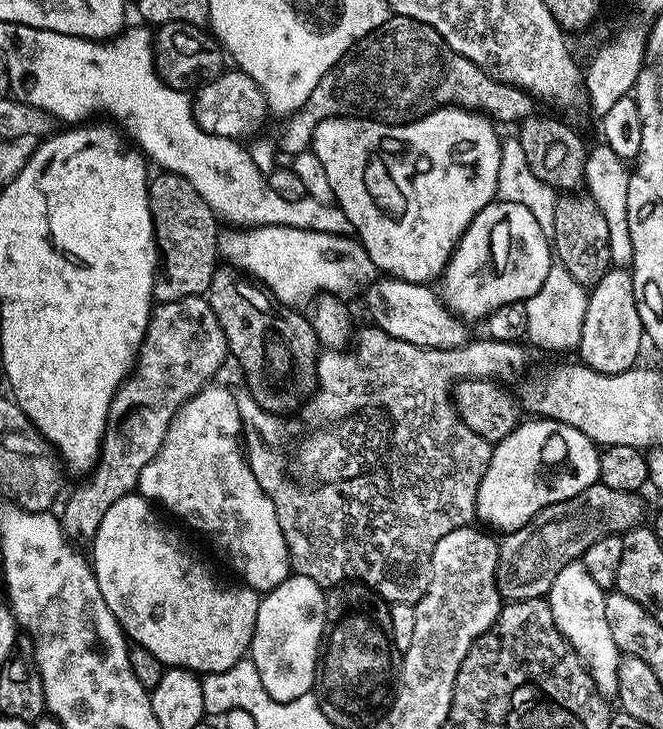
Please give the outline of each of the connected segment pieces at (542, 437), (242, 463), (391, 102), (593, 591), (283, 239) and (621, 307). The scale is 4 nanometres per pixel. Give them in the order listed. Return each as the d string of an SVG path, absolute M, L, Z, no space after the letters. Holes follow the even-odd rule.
M528 419L494 445L492 457L486 466L486 474L482 474L482 482L478 486L476 520L481 525L489 524L484 525L489 529L497 528L492 530L500 534L507 534L526 526L526 522L530 522L546 506L566 502L566 498L582 494L582 490L594 483L593 477L588 477L588 464L584 461L586 441L582 430L574 430L574 426L566 426L566 422L557 420Z
M217 382L209 383L198 394L194 394L174 414L166 430L166 438L140 475L139 495L155 502L161 509L173 512L192 528L212 539L212 544L228 559L228 564L237 572L239 579L261 594L281 584L290 574L288 543L283 537L274 502L259 485L254 470L242 447L240 405L238 396Z
M395 14L378 30L362 37L342 60L328 71L310 90L302 111L312 116L312 124L304 128L314 138L320 122L335 116L359 116L381 120L384 124L406 124L435 108L451 106L479 110L501 125L512 124L533 115L533 97L516 88L495 80L483 72L470 58L462 58L436 31L414 18Z
M577 562L558 570L546 599L558 630L568 639L570 646L586 666L598 690L606 698L615 698L618 694L618 666L622 653L614 642L610 622L606 622L605 589L600 588L594 578L590 578L590 570L586 570L583 562Z
M262 224L247 230L228 231L232 232L219 237L219 255L232 256L231 263L241 273L259 282L285 306L300 306L303 300L311 301L319 292L349 298L356 291L359 293L362 286L373 283L378 276L374 262L370 262L370 254L366 254L360 241L352 236L324 234L320 236L320 248L312 248L316 240L308 236L308 228ZM316 260L320 260L320 264L316 264Z
M613 266L588 292L585 321L582 322L579 359L587 368L602 374L622 374L637 367L640 343L646 337L642 318L638 318L638 306L634 298L634 282L631 271L624 266Z

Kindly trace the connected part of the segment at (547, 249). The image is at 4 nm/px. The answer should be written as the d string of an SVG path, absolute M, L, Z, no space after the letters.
M497 199L472 219L456 243L438 281L438 296L445 308L461 320L480 322L498 306L530 299L540 290L553 265L554 249L534 214L518 202Z

